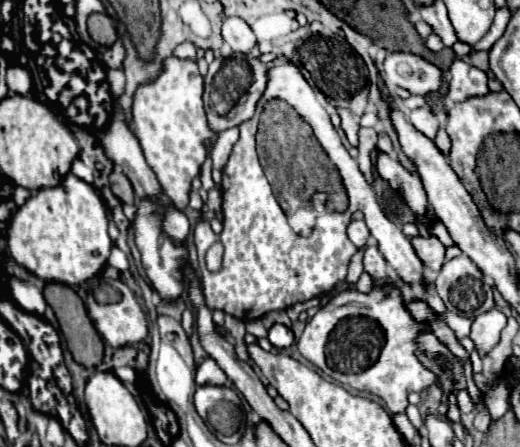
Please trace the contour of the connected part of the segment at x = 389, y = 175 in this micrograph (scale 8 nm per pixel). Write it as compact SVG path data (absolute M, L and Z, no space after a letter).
M378 150L376 158L376 170L382 180L386 180L394 190L402 192L410 208L416 212L418 218L424 220L424 206L426 206L426 192L422 188L422 182L418 176L410 174L396 158L390 154L384 154Z

